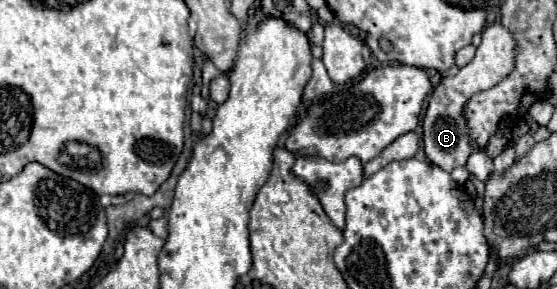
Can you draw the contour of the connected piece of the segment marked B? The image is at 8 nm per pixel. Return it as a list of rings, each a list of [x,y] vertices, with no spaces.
[[[499,22],[487,26],[481,34],[481,44],[477,46],[475,58],[467,66],[459,68],[455,76],[441,78],[439,86],[433,90],[429,108],[423,118],[423,148],[427,158],[439,168],[443,168],[445,172],[451,172],[457,166],[465,166],[467,158],[477,150],[477,144],[473,144],[469,138],[469,124],[463,116],[465,104],[469,96],[473,96],[475,92],[493,88],[513,70],[515,46],[517,42],[505,26],[501,26]]]

